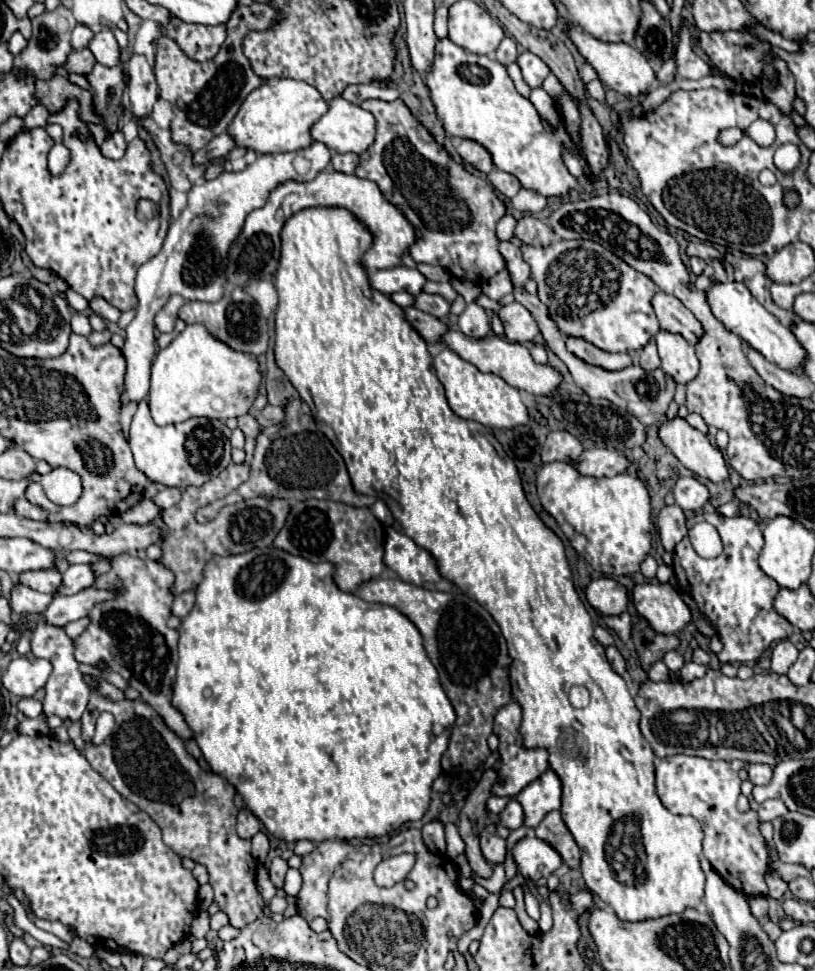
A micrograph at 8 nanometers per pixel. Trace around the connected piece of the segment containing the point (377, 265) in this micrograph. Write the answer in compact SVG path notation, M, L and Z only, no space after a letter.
M323 170L319 176L311 182L285 182L283 186L277 186L269 198L267 204L259 210L253 210L243 226L241 236L235 240L231 252L229 252L229 268L227 268L227 280L233 286L247 286L251 280L261 278L269 266L269 274L277 270L279 264L279 252L281 252L281 228L289 216L303 208L311 206L343 206L349 208L375 236L373 246L365 252L363 264L369 272L381 270L381 268L395 268L401 264L401 258L405 252L409 252L411 244L415 244L415 228L411 228L411 222L383 196L381 188L365 178L359 178L355 174L343 174L335 170Z

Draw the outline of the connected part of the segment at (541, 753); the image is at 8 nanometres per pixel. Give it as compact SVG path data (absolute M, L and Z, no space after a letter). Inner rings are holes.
M509 702L495 716L493 732L499 736L499 754L501 754L499 778L493 786L495 796L517 796L527 784L537 780L549 768L549 754L545 748L525 748L523 746L519 724L521 724L521 708L517 702Z

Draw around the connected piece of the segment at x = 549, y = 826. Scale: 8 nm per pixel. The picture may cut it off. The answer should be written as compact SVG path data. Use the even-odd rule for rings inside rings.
M549 812L543 822L535 828L537 838L543 838L547 844L551 844L563 858L563 862L571 868L579 868L579 860L581 860L581 850L577 846L577 842L573 840L569 828L565 826L565 822L561 820L561 812Z

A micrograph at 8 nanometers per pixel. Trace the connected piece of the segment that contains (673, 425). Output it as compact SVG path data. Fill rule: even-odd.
M675 416L665 418L657 430L661 442L677 456L677 460L701 478L723 482L729 476L727 462L719 448L711 446L709 438L687 424L687 420Z

